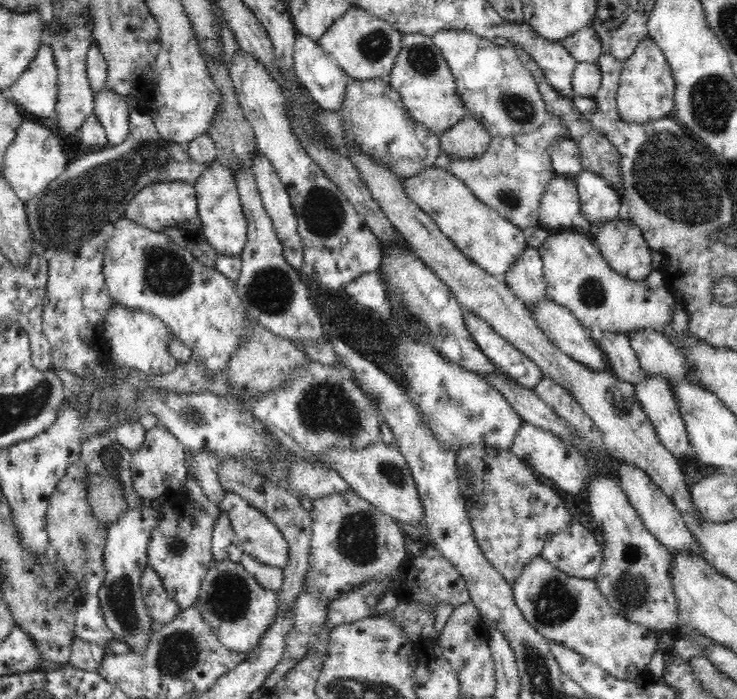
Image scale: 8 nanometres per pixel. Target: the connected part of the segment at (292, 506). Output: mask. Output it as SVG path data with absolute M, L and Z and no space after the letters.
M226 456L221 458L219 468L219 481L226 491L239 494L251 505L259 508L274 524L281 530L284 539L289 546L289 563L283 568L283 585L280 592L277 592L279 607L282 609L294 608L297 596L305 584L305 574L309 569L311 556L311 512L306 510L300 499L288 492L285 488L278 486L268 480L265 476L252 472L243 467L243 464L236 457Z

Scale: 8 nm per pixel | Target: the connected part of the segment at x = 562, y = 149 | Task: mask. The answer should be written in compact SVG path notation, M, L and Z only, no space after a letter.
M570 137L558 138L549 150L555 174L577 180L578 175L585 169L582 167L582 155L577 142Z

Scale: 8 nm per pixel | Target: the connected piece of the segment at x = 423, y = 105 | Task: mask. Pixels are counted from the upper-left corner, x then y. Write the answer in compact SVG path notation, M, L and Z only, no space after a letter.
M420 33L403 34L401 50L391 70L389 85L401 96L412 118L432 134L444 132L468 114L457 93L455 76L431 36Z

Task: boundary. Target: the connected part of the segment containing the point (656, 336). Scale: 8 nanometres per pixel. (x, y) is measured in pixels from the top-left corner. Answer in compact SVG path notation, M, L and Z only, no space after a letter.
M646 328L632 332L630 344L636 351L644 372L650 376L662 375L673 386L685 382L688 374L687 359L666 339L663 332Z

